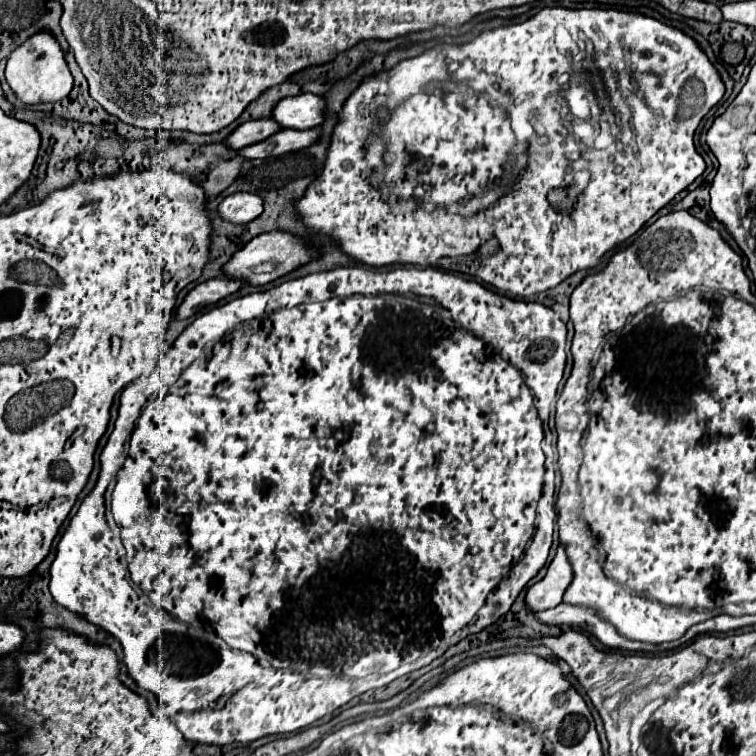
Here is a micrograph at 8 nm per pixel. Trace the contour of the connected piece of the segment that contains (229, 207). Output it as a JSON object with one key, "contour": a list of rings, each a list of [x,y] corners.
{"contour":[[[236,192],[222,200],[218,212],[224,220],[234,224],[248,224],[258,218],[264,210],[264,200],[252,192]]]}

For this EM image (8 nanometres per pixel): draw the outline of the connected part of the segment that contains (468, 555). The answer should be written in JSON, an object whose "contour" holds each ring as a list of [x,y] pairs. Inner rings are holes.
{"contour":[[[406,264],[382,268],[359,265],[334,268],[328,272],[288,280],[270,290],[254,292],[222,306],[214,306],[178,336],[174,346],[164,356],[160,356],[158,366],[144,382],[138,380],[122,392],[122,398],[120,392],[114,397],[108,428],[94,454],[94,468],[48,554],[54,554],[54,559],[56,557],[50,568],[50,594],[56,604],[106,630],[122,644],[122,662],[128,668],[128,676],[136,682],[136,686],[158,696],[160,710],[178,726],[186,742],[216,746],[226,746],[232,742],[248,744],[262,736],[302,730],[326,714],[332,714],[336,708],[348,704],[354,696],[387,686],[395,679],[415,671],[414,662],[428,656],[431,650],[433,660],[437,659],[450,647],[448,638],[462,630],[474,616],[474,626],[478,632],[494,624],[510,610],[522,588],[546,564],[548,550],[553,543],[556,501],[554,474],[552,476],[548,471],[544,482],[542,422],[548,424],[551,406],[556,405],[564,368],[566,324],[554,310],[538,302],[500,296],[474,280],[464,280],[438,268],[411,268]],[[382,324],[386,328],[382,336],[384,342],[390,342],[392,338],[392,358],[380,350],[380,358],[374,362],[370,354],[370,340],[378,340],[382,334]],[[117,473],[116,488],[112,492],[112,514],[116,524],[122,528],[122,542],[118,532],[108,526],[104,514],[104,492]],[[130,578],[154,604],[150,604],[144,594],[130,586]],[[198,622],[202,622],[204,628],[214,632],[224,642],[216,640],[214,634],[208,634],[202,628],[194,628]],[[254,648],[262,650],[262,654],[268,654],[268,660],[275,658],[275,668],[260,668],[259,661],[256,662],[257,659],[250,656],[254,654]]]}

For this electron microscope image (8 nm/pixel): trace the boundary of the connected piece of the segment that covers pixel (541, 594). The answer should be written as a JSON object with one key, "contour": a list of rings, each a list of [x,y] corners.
{"contour":[[[560,544],[554,560],[548,566],[546,576],[528,590],[528,594],[526,594],[528,606],[534,612],[558,606],[572,580],[574,580],[574,572],[572,572],[572,566],[568,562],[566,548]]]}

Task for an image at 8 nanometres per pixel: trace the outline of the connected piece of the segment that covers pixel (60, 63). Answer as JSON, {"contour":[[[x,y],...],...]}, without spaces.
{"contour":[[[38,32],[22,42],[10,56],[6,64],[6,80],[14,90],[16,98],[24,104],[40,104],[40,102],[56,102],[64,98],[74,84],[74,78],[64,60],[64,52],[56,38],[50,32]]]}

